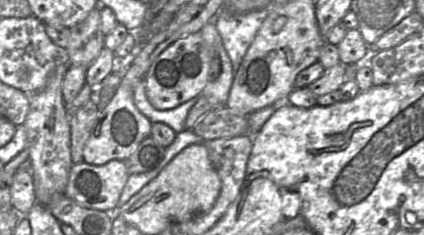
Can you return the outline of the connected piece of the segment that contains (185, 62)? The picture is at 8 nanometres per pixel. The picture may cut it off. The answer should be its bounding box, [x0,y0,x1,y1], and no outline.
[144,32,210,110]

